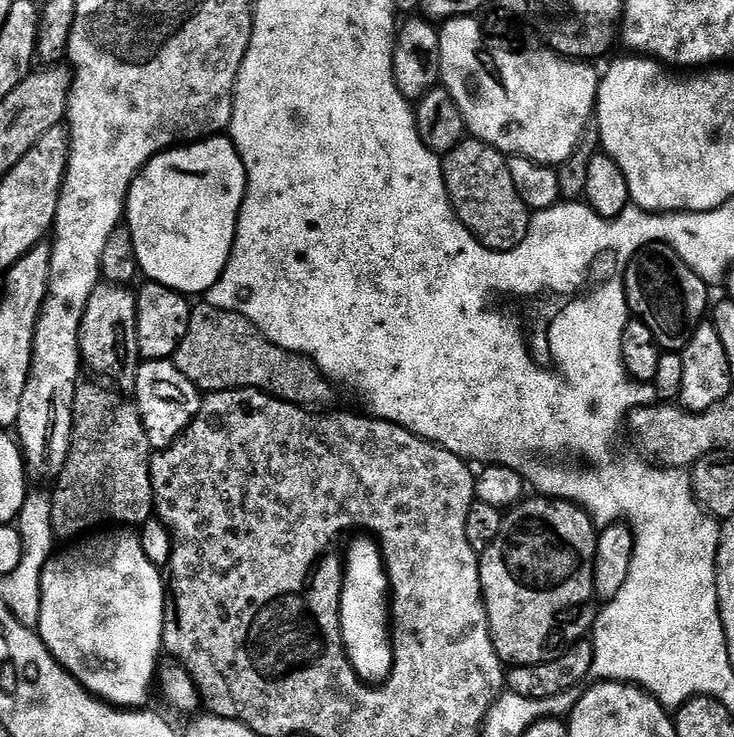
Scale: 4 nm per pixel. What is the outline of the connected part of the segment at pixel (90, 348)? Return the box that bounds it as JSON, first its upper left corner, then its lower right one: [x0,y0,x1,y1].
[80,282,142,389]

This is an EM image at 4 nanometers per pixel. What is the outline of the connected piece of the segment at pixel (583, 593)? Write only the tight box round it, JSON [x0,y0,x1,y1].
[479,495,598,667]

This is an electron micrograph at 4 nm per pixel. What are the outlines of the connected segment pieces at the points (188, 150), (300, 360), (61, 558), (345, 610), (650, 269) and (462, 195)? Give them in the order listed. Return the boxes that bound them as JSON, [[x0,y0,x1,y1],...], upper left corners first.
[[126,134,248,298],[174,302,334,409],[40,526,165,710],[340,539,392,686],[624,247,709,353],[442,138,530,252]]

